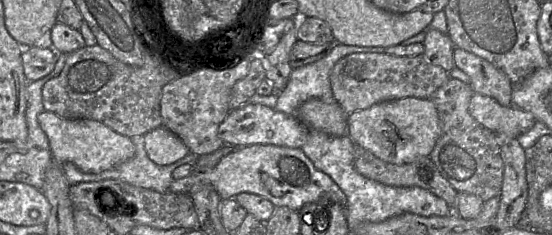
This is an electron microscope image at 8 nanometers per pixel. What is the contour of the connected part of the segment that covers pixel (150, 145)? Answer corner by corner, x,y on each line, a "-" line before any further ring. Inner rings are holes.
163,126
144,134
145,151
157,165
170,165
190,153
185,143

